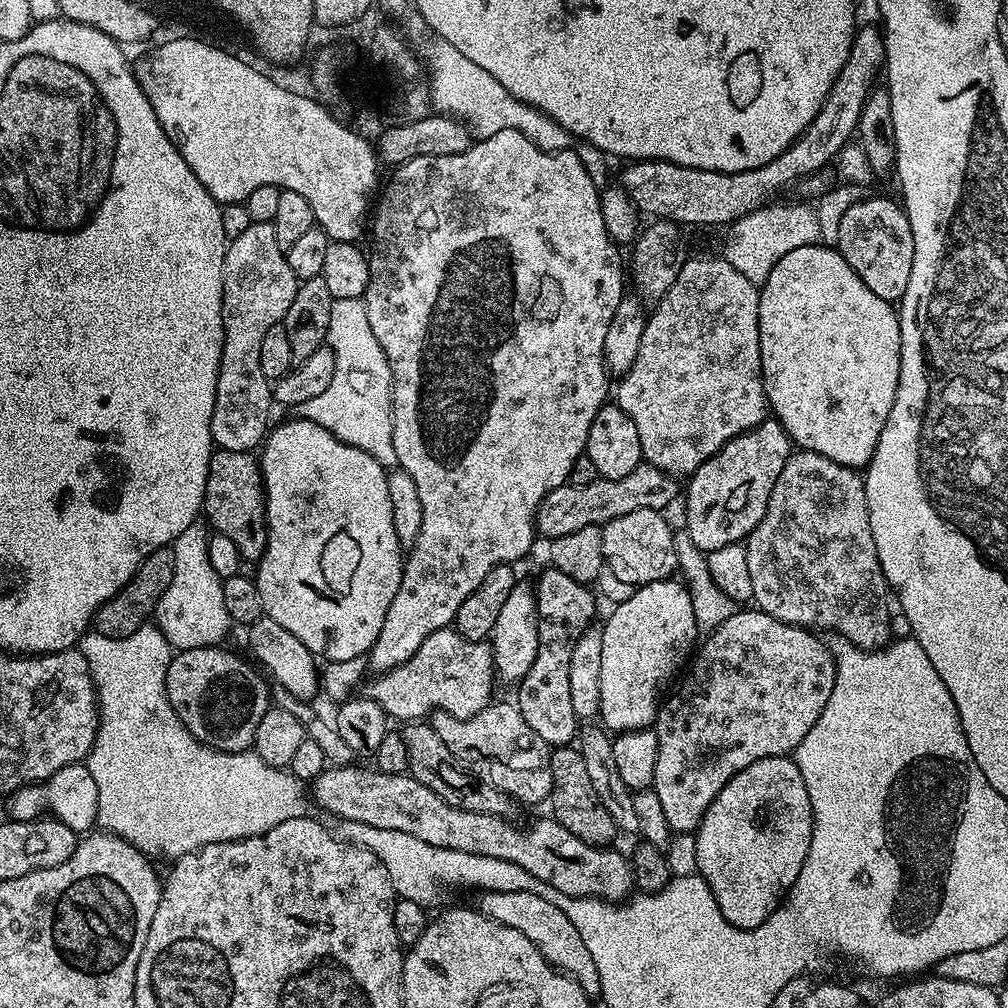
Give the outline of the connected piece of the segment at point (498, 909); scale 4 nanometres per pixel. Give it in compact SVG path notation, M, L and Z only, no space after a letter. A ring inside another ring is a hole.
M530 890L480 892L478 898L480 898L478 911L486 918L490 918L494 922L502 922L502 926L510 926L514 930L526 934L526 938L530 938L530 942L534 942L534 946L543 954L546 962L550 962L557 970L565 972L570 978L574 978L574 982L578 982L578 986L582 988L589 998L600 996L598 966L594 966L594 957L590 955L590 949L583 944L578 930L574 927L574 922L570 922L570 918L566 918L566 914L562 914L562 910L558 910L558 906L554 906L554 902L547 900L543 892L531 892Z

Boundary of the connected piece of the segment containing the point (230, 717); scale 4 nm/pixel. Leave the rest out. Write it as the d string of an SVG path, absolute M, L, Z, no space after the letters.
M225 648L177 651L166 670L166 695L174 714L194 738L220 752L246 752L252 748L262 714L269 710L270 684L247 659L244 661Z

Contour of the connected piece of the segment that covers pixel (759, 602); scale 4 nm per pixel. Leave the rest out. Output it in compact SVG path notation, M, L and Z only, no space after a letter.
M793 451L786 466L782 466L782 474L778 474L778 482L774 482L774 490L770 490L770 502L766 506L766 514L762 514L762 522L758 522L756 529L749 534L746 547L748 549L746 566L750 566L752 600L759 611L770 614L787 624L799 624L800 627L809 630L825 628L828 632L837 632L838 635L845 636L849 640L847 642L849 645L861 650L879 650L893 639L894 633L888 629L888 612L884 609L884 599L890 596L890 589L887 580L884 579L882 566L878 562L878 550L874 546L874 534L870 530L864 477L857 469L842 466L817 452Z

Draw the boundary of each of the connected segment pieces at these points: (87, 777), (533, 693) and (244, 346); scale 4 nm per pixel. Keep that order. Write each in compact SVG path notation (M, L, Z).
M84 762L62 766L62 770L54 773L50 779L19 788L12 793L7 804L7 815L14 820L34 820L48 813L78 834L87 833L97 827L98 786L94 783L94 774L90 774L87 763Z
M545 568L545 572L534 580L538 654L534 658L534 666L530 666L530 670L526 670L518 682L514 703L522 718L526 718L526 726L530 726L530 730L534 730L542 742L550 746L568 746L578 736L578 721L570 702L570 657L574 654L576 640L582 638L582 634L595 621L592 619L596 616L597 597L589 585L574 582L574 578L567 577L557 568Z
M252 223L246 226L243 234L238 234L238 238L229 243L224 255L224 345L214 414L210 418L210 434L217 449L252 452L261 447L264 437L270 431L268 419L272 416L272 408L274 409L273 385L266 374L262 374L262 362L258 362L258 357L262 350L262 337L266 330L270 330L270 326L283 321L286 310L290 310L290 302L294 302L297 287L296 275L294 270L290 270L285 249L278 246L278 234L274 234L272 223Z

